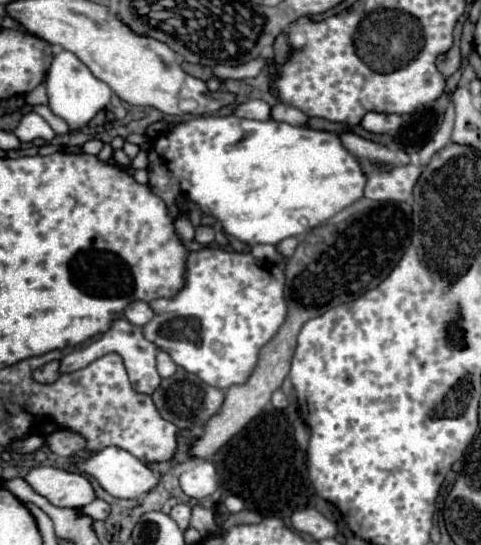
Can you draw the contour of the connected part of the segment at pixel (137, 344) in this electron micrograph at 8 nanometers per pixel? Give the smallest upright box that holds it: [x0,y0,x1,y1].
[61,319,161,395]

